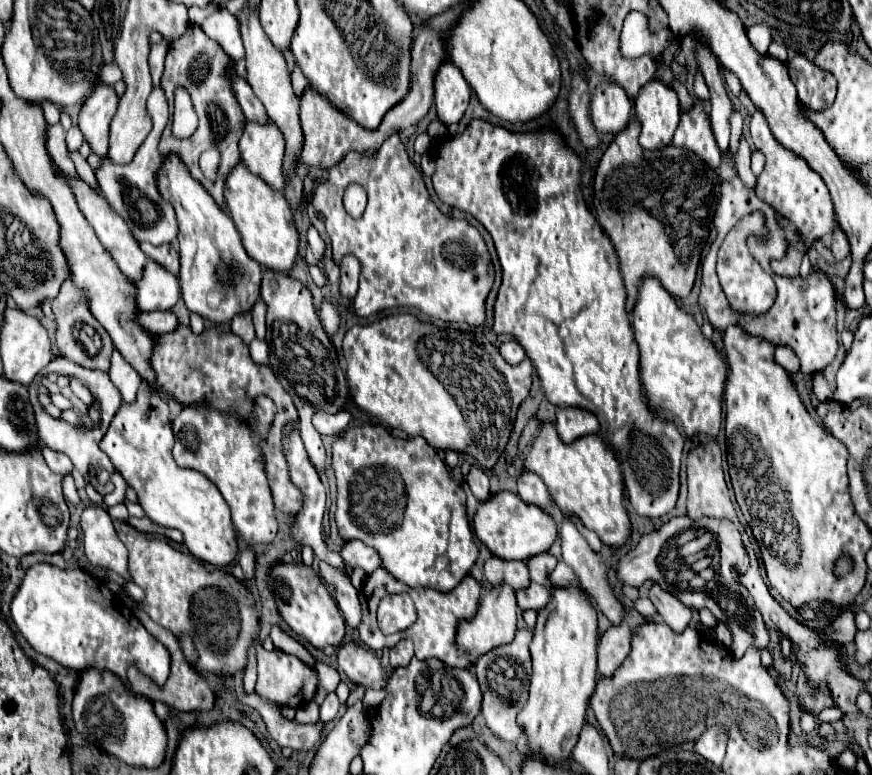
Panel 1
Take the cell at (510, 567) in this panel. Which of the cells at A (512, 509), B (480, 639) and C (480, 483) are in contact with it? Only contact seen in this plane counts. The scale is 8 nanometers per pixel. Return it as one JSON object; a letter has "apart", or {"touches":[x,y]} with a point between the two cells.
{"A":{"touches":[508,560]},"B":{"touches":[504,582]},"C":"apart"}

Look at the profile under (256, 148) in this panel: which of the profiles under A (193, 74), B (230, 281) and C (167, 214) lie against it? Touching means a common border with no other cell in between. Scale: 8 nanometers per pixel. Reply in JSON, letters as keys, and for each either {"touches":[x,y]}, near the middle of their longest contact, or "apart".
{"A":{"touches":[238,142]},"B":"apart","C":"apart"}

